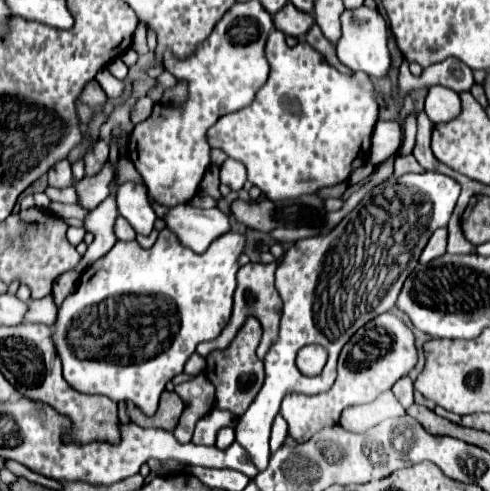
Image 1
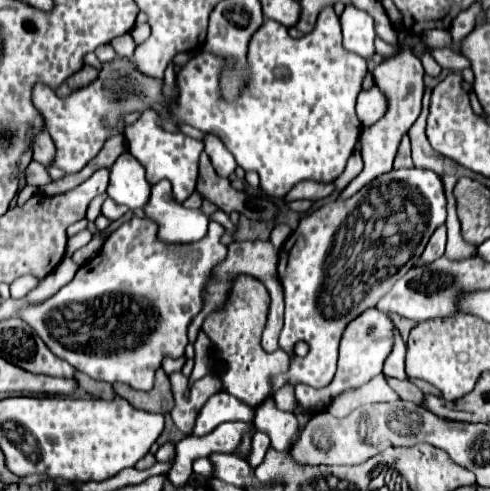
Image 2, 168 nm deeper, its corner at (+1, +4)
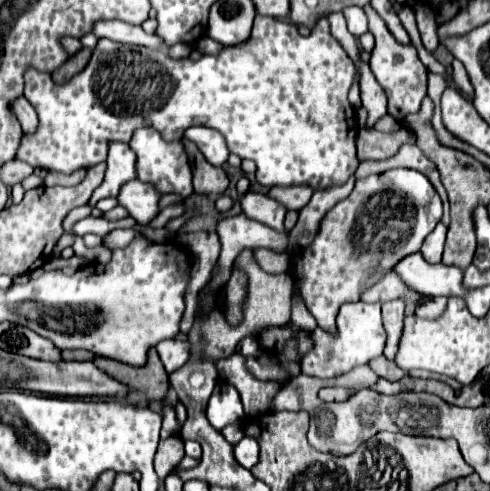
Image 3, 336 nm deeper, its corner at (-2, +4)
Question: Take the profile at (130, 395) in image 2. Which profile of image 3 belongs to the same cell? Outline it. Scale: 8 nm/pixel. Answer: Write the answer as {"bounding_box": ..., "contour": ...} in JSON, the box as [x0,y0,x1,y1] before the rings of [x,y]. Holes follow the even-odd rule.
{"bounding_box":[94,348,168,402],"contour":[[[156,348],[148,350],[148,360],[144,366],[130,366],[120,360],[104,358],[104,356],[94,356],[94,364],[100,366],[100,370],[114,376],[116,380],[128,384],[130,388],[146,392],[150,400],[162,402],[166,398],[168,372],[164,370]]]}

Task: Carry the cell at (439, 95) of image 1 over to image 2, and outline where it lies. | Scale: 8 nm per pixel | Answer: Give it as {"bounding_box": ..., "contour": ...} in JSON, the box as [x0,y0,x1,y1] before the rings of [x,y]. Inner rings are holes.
{"bounding_box":[421,54,443,78],"contour":[[[423,54],[421,56],[421,62],[423,62],[423,68],[425,68],[425,74],[429,74],[431,78],[437,78],[441,74],[441,70],[443,70],[429,54]]]}

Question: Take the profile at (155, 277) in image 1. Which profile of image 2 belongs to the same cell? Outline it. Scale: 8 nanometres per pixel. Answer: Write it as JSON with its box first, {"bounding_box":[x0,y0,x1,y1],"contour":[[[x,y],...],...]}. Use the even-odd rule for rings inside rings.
{"bounding_box":[19,218,227,392],"contour":[[[133,218],[131,222],[123,224],[121,228],[117,228],[109,238],[107,242],[103,244],[103,248],[99,250],[99,256],[95,256],[93,260],[99,260],[99,264],[95,264],[91,270],[89,270],[89,262],[85,262],[79,272],[75,274],[75,278],[63,286],[55,296],[51,296],[49,300],[45,300],[43,304],[37,304],[37,306],[27,306],[19,312],[19,316],[41,336],[41,340],[51,348],[53,354],[57,354],[59,358],[63,358],[65,362],[69,362],[75,370],[87,374],[89,378],[93,380],[99,380],[99,382],[109,382],[109,384],[115,384],[115,382],[123,382],[123,384],[129,384],[131,388],[135,390],[141,390],[141,392],[149,392],[153,388],[153,382],[155,382],[155,372],[161,368],[163,364],[163,358],[181,358],[185,354],[185,346],[187,346],[187,328],[191,324],[191,320],[203,310],[203,300],[205,300],[205,290],[211,282],[211,276],[213,276],[213,270],[215,266],[219,266],[225,258],[227,258],[227,246],[221,242],[221,236],[225,234],[225,228],[217,222],[211,220],[209,224],[209,232],[203,240],[199,242],[193,242],[193,244],[165,244],[157,238],[157,232],[159,232],[159,226],[149,220],[149,218]]]}

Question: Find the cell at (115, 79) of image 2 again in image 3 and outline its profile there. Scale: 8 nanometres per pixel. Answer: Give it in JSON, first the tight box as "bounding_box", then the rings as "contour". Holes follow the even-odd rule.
{"bounding_box":[16,14,358,190],"contour":[[[258,14],[250,42],[240,48],[226,48],[218,56],[206,54],[200,60],[170,58],[154,48],[100,38],[86,68],[72,76],[68,84],[56,84],[48,72],[36,68],[24,72],[24,96],[38,114],[38,128],[34,134],[22,132],[16,158],[34,168],[72,174],[80,168],[104,162],[108,140],[128,142],[132,132],[142,126],[156,128],[160,136],[170,142],[180,140],[186,128],[200,124],[218,130],[230,152],[254,160],[256,180],[262,186],[308,184],[312,190],[324,190],[344,184],[358,168],[354,144],[358,122],[354,108],[348,102],[352,78],[354,62],[330,34],[326,18],[318,20],[310,36],[302,38],[294,24]]]}

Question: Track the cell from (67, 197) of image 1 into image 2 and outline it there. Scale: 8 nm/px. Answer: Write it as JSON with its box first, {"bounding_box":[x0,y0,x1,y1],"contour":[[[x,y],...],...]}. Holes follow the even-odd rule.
{"bounding_box":[25,160,51,188],"contour":[[[33,160],[33,164],[29,164],[25,176],[27,176],[27,182],[31,186],[37,186],[37,188],[41,188],[41,186],[45,186],[45,184],[51,182],[51,176],[49,176],[47,168],[41,168],[41,164],[37,164],[35,160]]]}

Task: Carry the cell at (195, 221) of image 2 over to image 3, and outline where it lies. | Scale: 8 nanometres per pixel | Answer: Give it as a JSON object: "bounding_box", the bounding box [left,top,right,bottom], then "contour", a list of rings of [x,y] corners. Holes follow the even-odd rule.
{"bounding_box":[116,180,160,224],"contour":[[[130,180],[120,186],[116,196],[118,204],[124,206],[138,224],[148,224],[160,210],[158,210],[160,192],[152,188],[152,184],[144,184],[140,180]]]}

